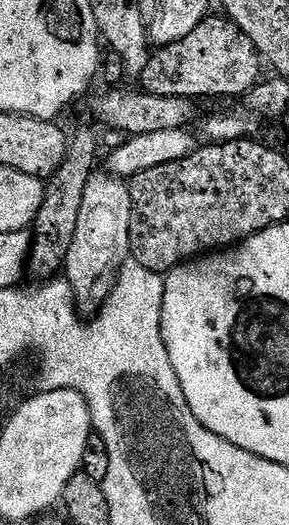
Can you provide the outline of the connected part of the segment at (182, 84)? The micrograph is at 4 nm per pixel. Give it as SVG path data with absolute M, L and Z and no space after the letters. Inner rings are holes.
M205 17L201 23L177 43L154 49L149 56L149 70L161 78L164 89L176 98L188 98L197 90L198 99L205 98L209 90L238 90L244 92L256 86L262 77L262 59L255 44L228 17Z

